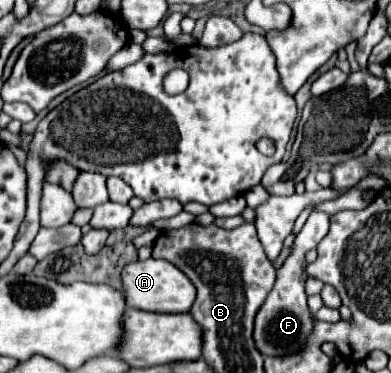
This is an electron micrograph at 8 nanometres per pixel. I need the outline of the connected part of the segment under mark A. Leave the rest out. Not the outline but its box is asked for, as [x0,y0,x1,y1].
[122,260,194,312]

